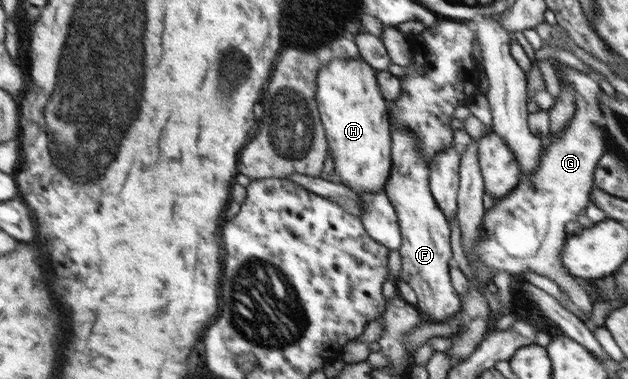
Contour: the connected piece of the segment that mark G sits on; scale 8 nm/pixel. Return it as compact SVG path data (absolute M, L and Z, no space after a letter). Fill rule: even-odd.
M555 63L558 74L565 81L571 83L575 89L576 113L571 119L570 126L561 129L557 137L551 137L551 143L545 148L545 154L541 155L541 165L533 173L521 174L520 182L509 194L495 199L493 207L484 211L483 225L481 225L481 235L478 239L477 258L483 262L485 268L489 268L489 278L497 272L507 272L511 276L521 276L525 272L533 272L539 276L547 276L557 283L557 286L567 292L572 303L575 303L581 311L592 316L593 304L589 300L589 295L583 288L583 279L571 275L567 267L563 265L561 252L565 247L565 222L575 221L582 211L590 205L591 189L595 186L595 170L599 166L600 159L603 158L607 150L607 128L604 124L604 116L598 104L598 95L602 92L597 80L589 75L570 67Z

